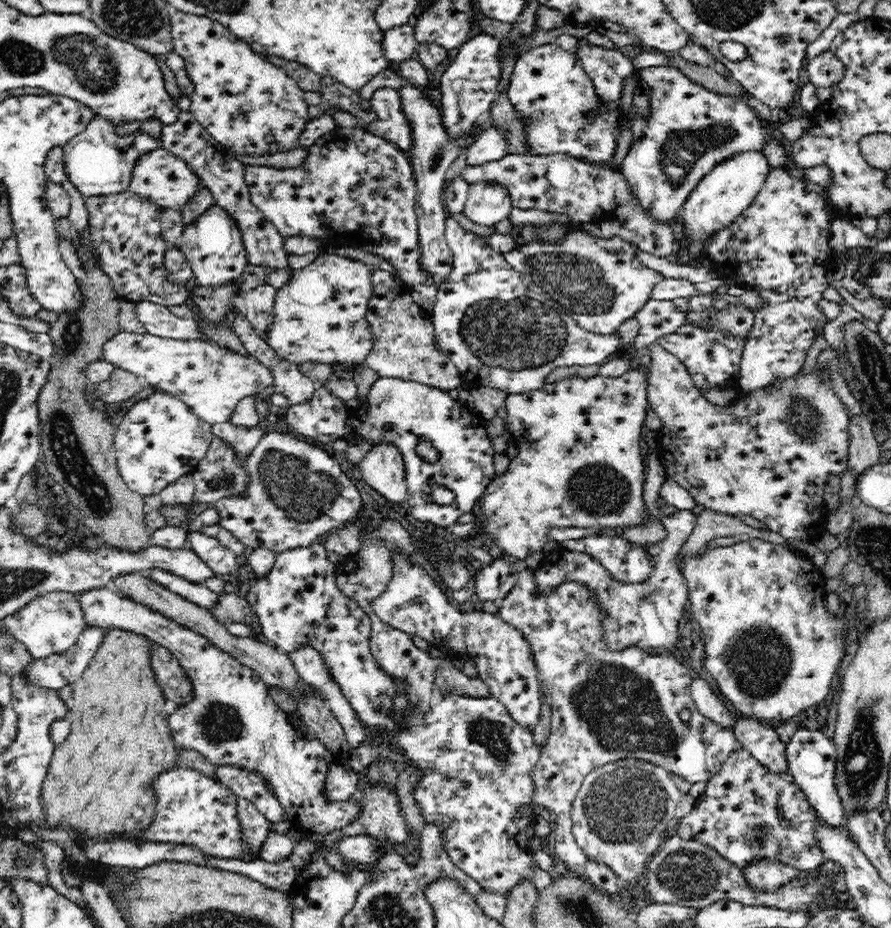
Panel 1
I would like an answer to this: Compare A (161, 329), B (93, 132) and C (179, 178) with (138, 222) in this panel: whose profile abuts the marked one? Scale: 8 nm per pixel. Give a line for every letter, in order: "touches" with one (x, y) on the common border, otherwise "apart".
A: touches (153, 302)
B: touches (104, 195)
C: touches (143, 198)

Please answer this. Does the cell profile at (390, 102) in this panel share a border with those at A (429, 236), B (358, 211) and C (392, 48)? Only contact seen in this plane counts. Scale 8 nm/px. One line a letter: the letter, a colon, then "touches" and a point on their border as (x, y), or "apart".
A: touches (407, 120)
B: touches (387, 140)
C: apart

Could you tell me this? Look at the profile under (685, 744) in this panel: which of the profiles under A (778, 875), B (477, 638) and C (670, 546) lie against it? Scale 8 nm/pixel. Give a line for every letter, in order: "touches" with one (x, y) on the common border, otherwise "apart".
A: apart
B: touches (525, 640)
C: touches (601, 617)

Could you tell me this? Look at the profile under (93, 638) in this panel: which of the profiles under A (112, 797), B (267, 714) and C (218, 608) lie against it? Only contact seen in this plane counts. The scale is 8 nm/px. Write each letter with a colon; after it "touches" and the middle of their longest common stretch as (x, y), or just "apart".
A: touches (90, 658)
B: touches (96, 626)
C: apart

